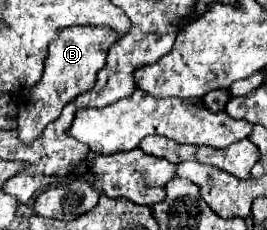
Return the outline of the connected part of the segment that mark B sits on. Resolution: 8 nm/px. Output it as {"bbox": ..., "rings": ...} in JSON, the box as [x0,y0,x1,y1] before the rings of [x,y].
{"bbox":[16,26,118,146],"rings":[[[74,26],[74,28],[60,30],[58,38],[50,44],[42,80],[30,90],[28,98],[22,100],[18,106],[20,112],[18,112],[16,130],[22,144],[30,146],[42,134],[42,130],[60,116],[62,108],[68,102],[72,102],[76,96],[92,88],[92,84],[96,82],[98,70],[104,68],[106,64],[106,52],[116,40],[118,38],[114,32],[110,32],[108,28],[98,28],[98,26]]]}

